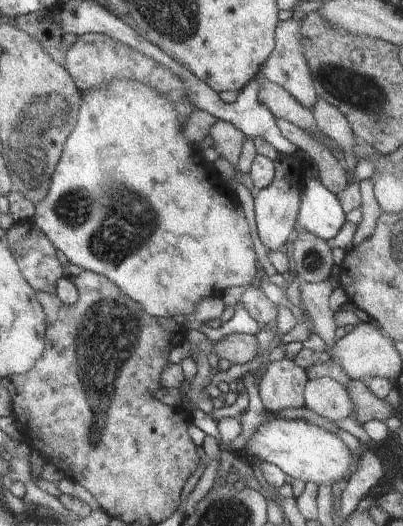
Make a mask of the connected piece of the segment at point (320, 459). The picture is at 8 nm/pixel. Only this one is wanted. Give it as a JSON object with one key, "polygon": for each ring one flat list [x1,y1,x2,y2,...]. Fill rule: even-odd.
{"polygon":[[268,414,267,419,268,421,259,426,258,431,244,447,253,459,273,463,292,478,313,482,320,487,341,485,347,476,351,478,355,474,358,459,355,460,356,456,353,456,353,452,339,435,309,424,300,418,285,419]]}

